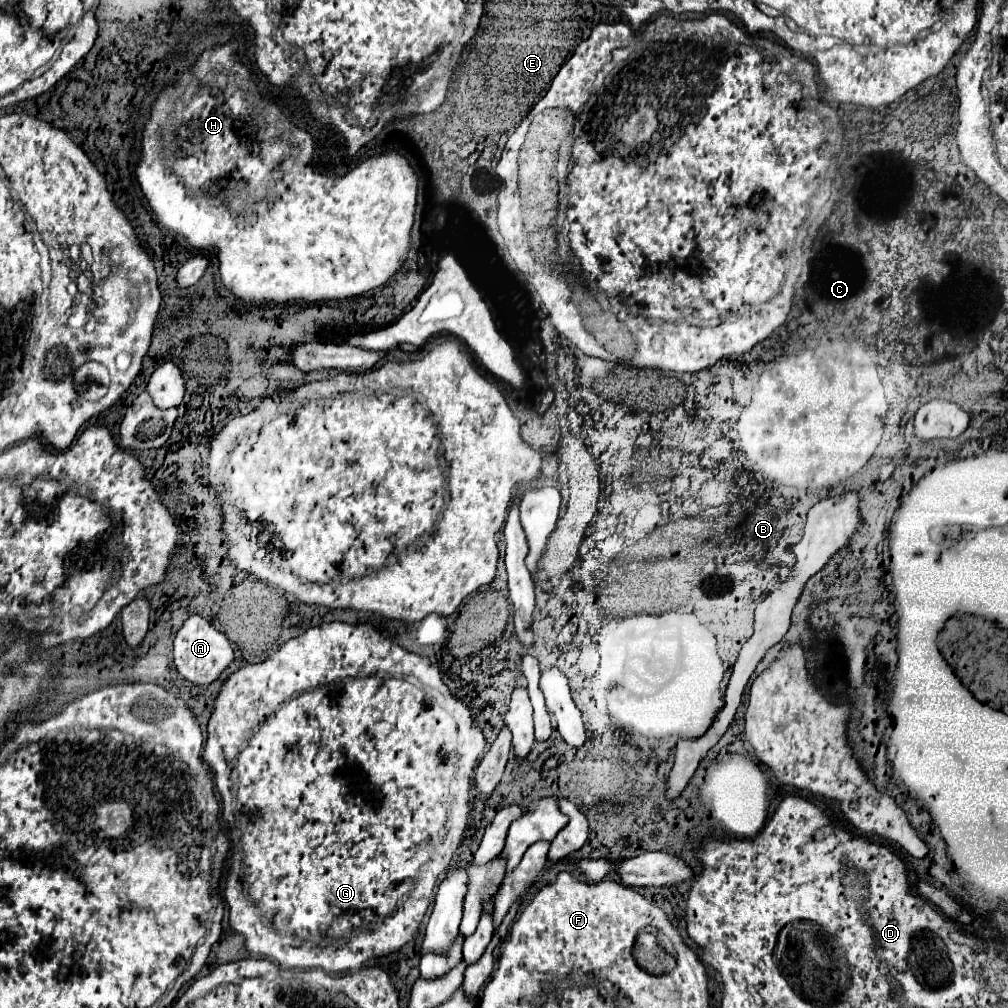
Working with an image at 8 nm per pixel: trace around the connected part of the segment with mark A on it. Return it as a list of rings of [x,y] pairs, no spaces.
[[[190,614],[174,638],[174,664],[178,672],[192,684],[210,684],[232,662],[234,652],[228,638],[216,630],[204,616]]]

